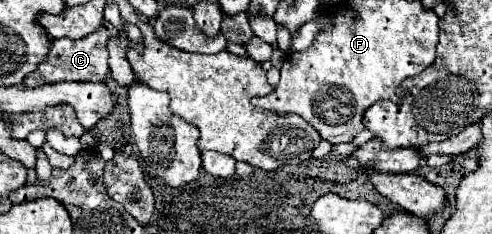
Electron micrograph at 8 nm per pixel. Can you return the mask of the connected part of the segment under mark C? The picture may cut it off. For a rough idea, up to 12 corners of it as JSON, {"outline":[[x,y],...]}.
{"outline":[[110,22],[80,40],[54,40],[22,86],[104,82]]}

